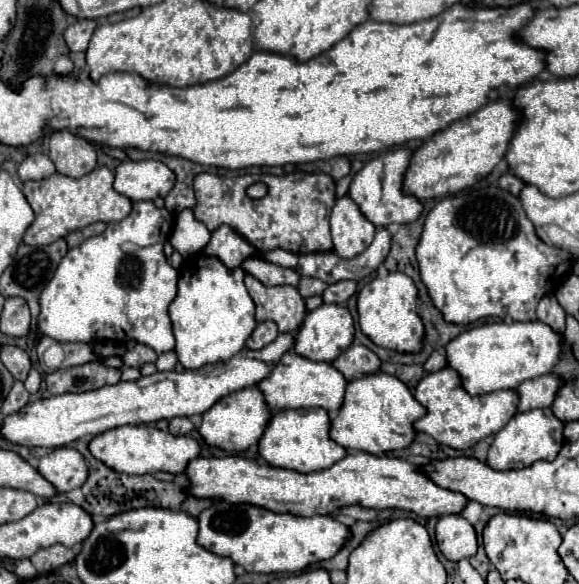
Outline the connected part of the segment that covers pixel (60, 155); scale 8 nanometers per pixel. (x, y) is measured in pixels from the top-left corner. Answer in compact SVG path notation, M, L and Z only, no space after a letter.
M67 129L49 135L49 159L55 163L57 173L75 179L91 173L97 165L95 147Z

